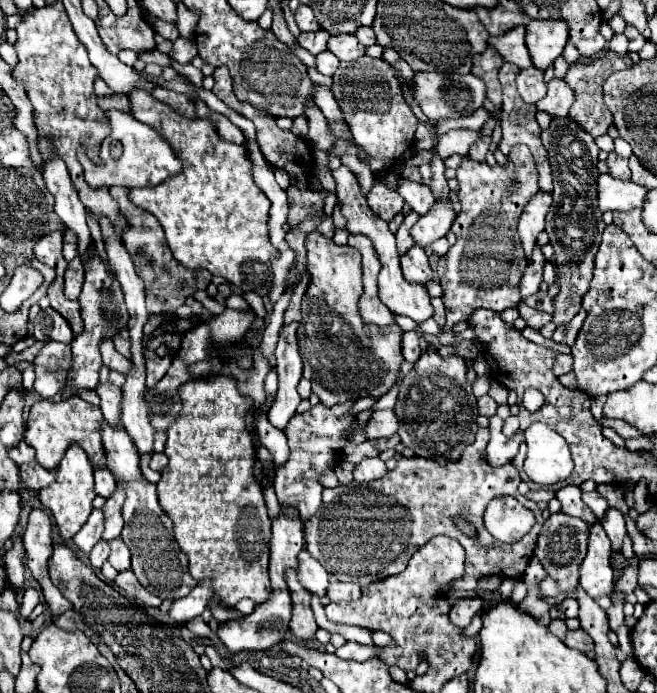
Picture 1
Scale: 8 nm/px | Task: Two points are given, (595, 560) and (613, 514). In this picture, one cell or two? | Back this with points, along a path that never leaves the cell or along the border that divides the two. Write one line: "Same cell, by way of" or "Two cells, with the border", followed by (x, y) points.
Two cells, with the border (600, 520), (601, 524), (603, 525), (603, 528), (605, 529), (605, 532), (607, 533), (607, 536), (609, 537), (609, 540), (611, 541), (613, 554)

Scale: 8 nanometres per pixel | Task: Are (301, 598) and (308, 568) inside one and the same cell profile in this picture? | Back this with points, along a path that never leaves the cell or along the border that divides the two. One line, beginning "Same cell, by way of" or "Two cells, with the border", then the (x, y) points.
Two cells, with the border (295, 568), (299, 580), (301, 581), (301, 584), (304, 586), (304, 589), (309, 590), (309, 592), (312, 593), (313, 596)

